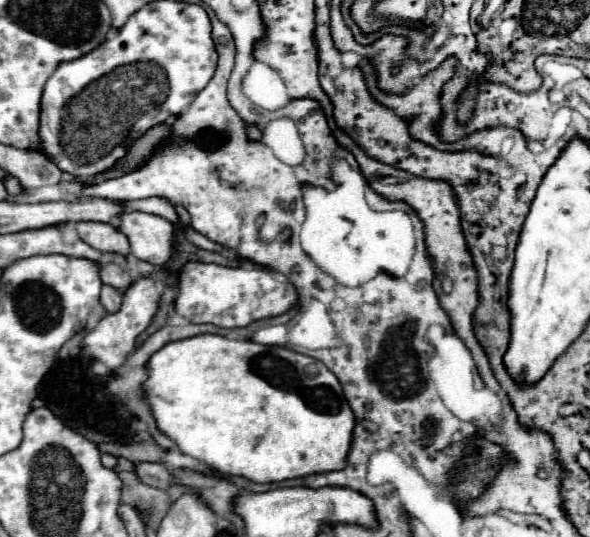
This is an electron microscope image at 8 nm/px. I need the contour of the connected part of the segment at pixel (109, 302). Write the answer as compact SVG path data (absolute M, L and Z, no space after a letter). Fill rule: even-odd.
M102 286L102 294L100 294L100 302L108 312L118 312L120 304L122 304L123 292L114 290L112 286Z

